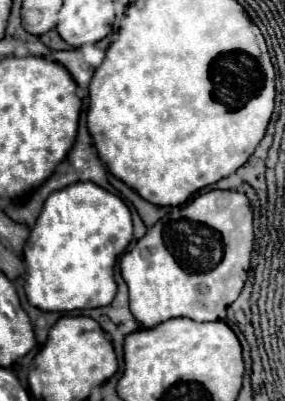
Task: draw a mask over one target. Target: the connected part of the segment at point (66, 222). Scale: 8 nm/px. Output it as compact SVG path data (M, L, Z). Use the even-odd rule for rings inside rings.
M92 181L72 183L54 191L24 247L26 297L42 311L74 311L110 305L116 295L112 277L116 259L132 241L132 215L128 205L114 193Z

